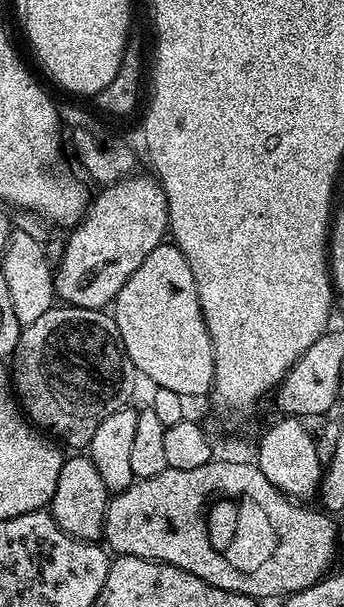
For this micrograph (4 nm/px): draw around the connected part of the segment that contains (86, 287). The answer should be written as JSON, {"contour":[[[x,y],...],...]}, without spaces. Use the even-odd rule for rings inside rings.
{"contour":[[[133,173],[114,184],[104,185],[95,192],[84,218],[71,228],[65,242],[65,252],[54,267],[56,294],[61,304],[70,307],[95,307],[104,309],[115,300],[116,294],[130,281],[130,273],[154,253],[154,249],[165,242],[168,230],[168,202],[160,187],[159,179],[151,174]]]}

